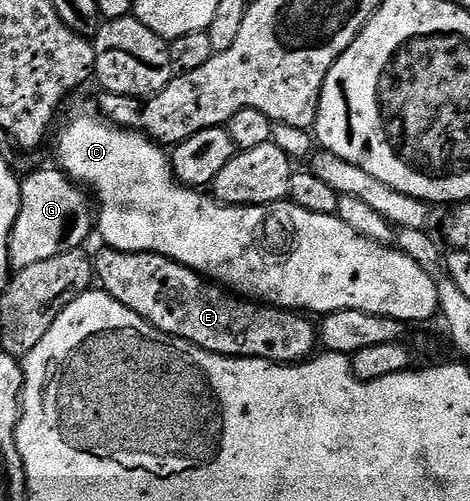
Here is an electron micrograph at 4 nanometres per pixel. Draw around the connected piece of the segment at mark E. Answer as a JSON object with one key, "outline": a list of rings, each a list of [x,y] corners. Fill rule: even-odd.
{"outline":[[[108,247],[102,248],[101,254],[96,254],[95,257],[95,277],[99,282],[100,288],[113,296],[116,301],[123,303],[123,307],[133,309],[144,319],[147,323],[151,323],[159,331],[169,333],[173,337],[179,339],[187,339],[191,343],[195,343],[199,347],[203,347],[212,353],[218,353],[224,357],[254,357],[255,359],[263,359],[264,361],[275,361],[278,365],[292,365],[300,363],[306,359],[314,356],[315,350],[319,345],[319,329],[316,324],[313,325],[308,316],[302,315],[297,311],[290,311],[288,309],[275,309],[272,305],[262,305],[252,299],[246,299],[234,295],[230,290],[216,284],[210,283],[206,278],[202,277],[200,273],[196,273],[193,269],[189,269],[186,265],[175,263],[171,259],[167,259],[158,253],[128,253],[127,251],[119,251],[118,249],[110,249]]]}

